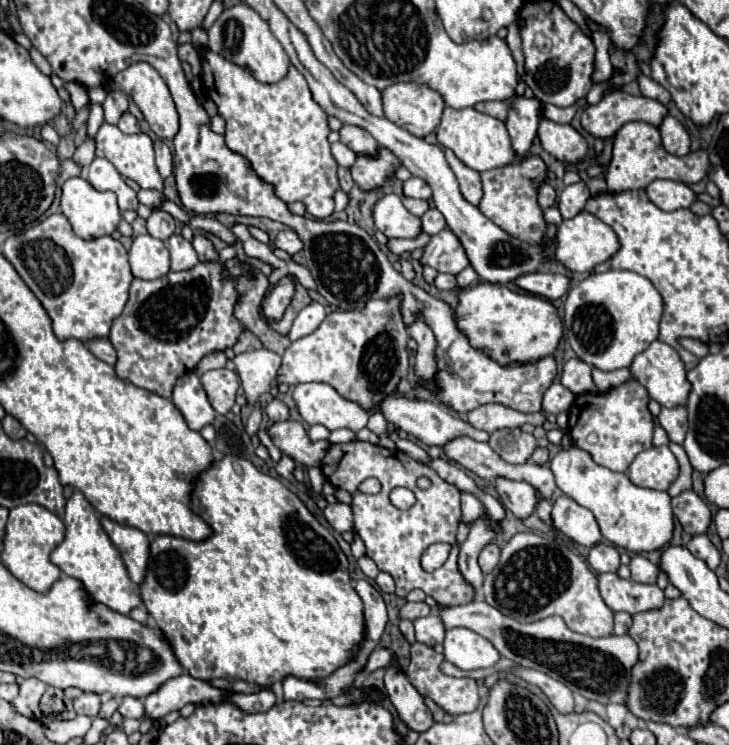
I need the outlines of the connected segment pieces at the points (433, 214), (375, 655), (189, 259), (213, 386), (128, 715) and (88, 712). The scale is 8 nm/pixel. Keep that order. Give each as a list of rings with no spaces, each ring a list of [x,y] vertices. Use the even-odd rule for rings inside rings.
[[[430,209],[422,215],[422,233],[436,235],[446,227],[446,219],[438,209]]]
[[[376,647],[368,657],[370,657],[370,659],[368,659],[366,665],[364,665],[364,671],[366,671],[366,673],[372,673],[372,671],[376,671],[376,669],[380,669],[380,667],[394,665],[394,661],[396,661],[394,653],[388,651],[388,649],[384,649],[384,647]]]
[[[172,235],[168,239],[168,251],[172,271],[186,271],[198,263],[198,255],[192,249],[192,243],[186,241],[182,235]]]
[[[222,367],[222,369],[206,371],[200,377],[200,381],[204,385],[204,391],[206,391],[214,411],[220,415],[226,415],[236,401],[236,393],[240,387],[238,375],[226,367]]]
[[[124,697],[118,705],[118,711],[124,719],[140,719],[144,715],[144,705],[140,699],[134,697]]]
[[[82,693],[78,699],[74,699],[74,709],[78,715],[86,715],[86,717],[96,717],[98,709],[100,709],[100,697],[94,693]]]

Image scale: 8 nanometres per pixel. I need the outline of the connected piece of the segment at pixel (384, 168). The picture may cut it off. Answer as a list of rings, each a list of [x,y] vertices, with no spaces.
[[[380,149],[376,157],[358,157],[352,165],[352,177],[362,189],[382,187],[388,179],[392,179],[394,169],[400,167],[400,161],[388,149]]]

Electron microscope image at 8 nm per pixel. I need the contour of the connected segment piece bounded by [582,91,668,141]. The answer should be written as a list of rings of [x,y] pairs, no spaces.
[[[612,91],[602,97],[600,103],[588,105],[582,113],[582,127],[592,137],[602,141],[612,139],[616,131],[630,121],[644,121],[648,125],[660,127],[662,119],[668,115],[664,103],[648,97],[634,97],[624,91]]]

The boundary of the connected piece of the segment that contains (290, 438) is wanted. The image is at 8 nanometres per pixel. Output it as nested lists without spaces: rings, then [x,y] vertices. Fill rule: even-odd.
[[[292,419],[284,423],[274,423],[268,429],[268,435],[284,455],[292,457],[304,469],[320,467],[328,447],[332,445],[330,441],[316,441],[316,443],[310,441],[304,425]]]

